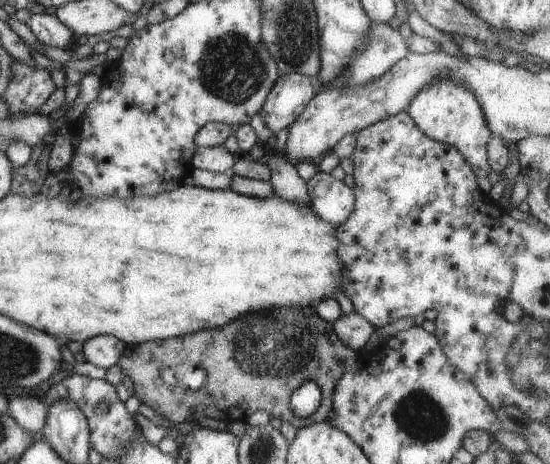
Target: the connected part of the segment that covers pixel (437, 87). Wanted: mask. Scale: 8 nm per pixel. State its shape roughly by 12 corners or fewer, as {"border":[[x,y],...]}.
{"border":[[436,77],[407,112],[438,143],[456,147],[488,194],[493,133],[474,91]]}

